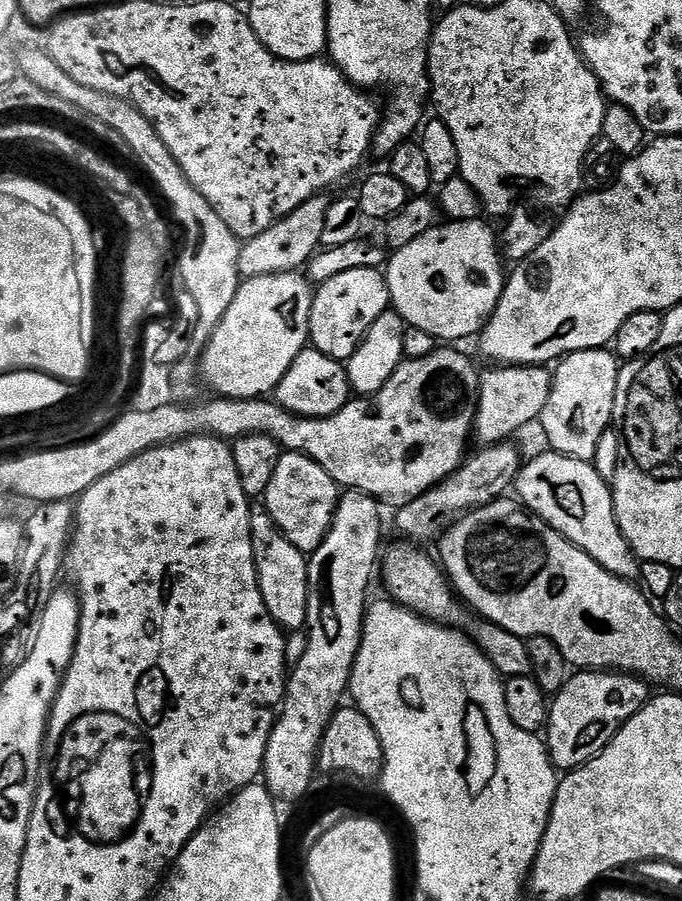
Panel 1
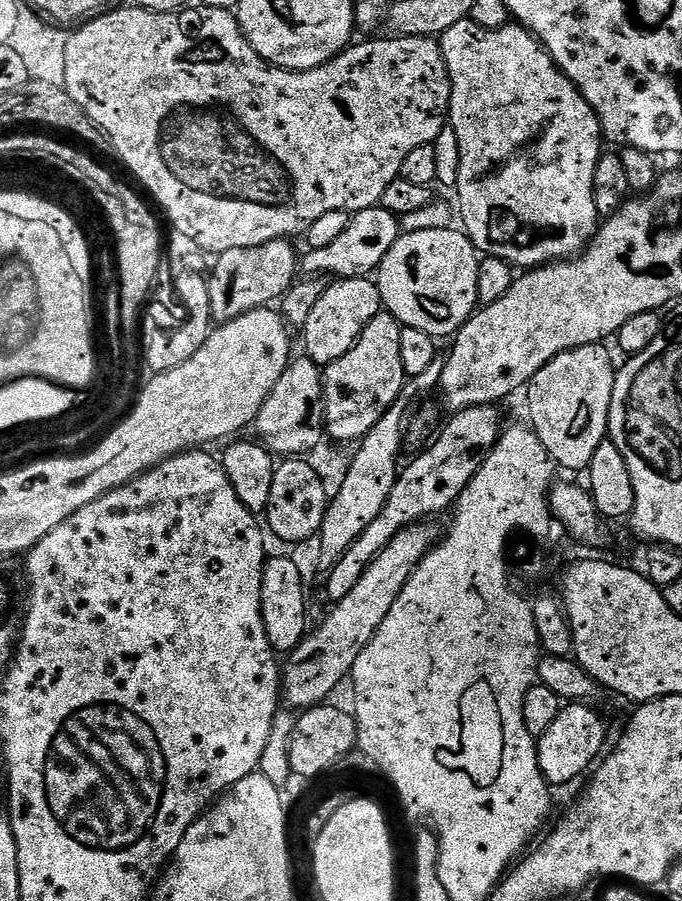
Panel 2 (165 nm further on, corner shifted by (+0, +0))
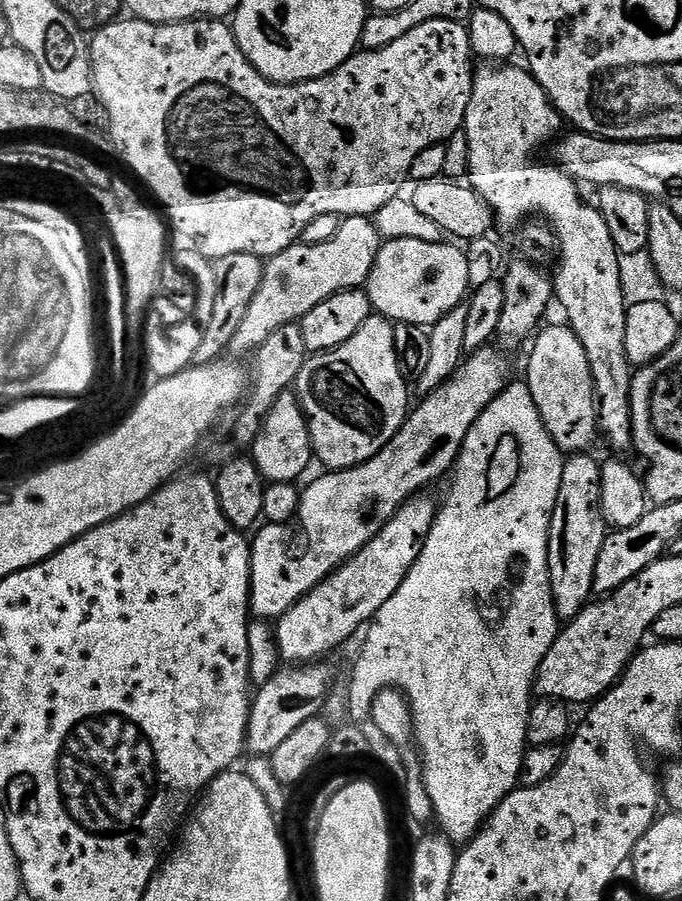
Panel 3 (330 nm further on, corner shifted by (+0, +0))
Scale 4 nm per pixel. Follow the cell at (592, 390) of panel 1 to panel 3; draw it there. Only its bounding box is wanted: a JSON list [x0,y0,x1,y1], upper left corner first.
[526,324,598,454]

